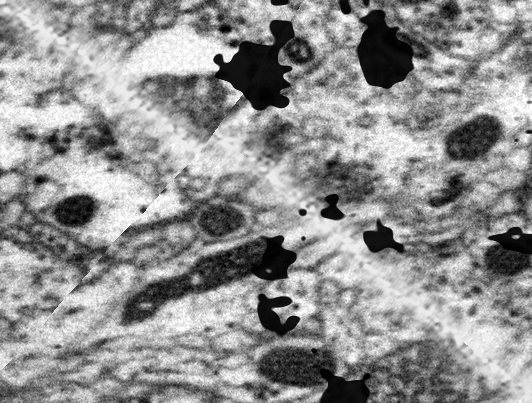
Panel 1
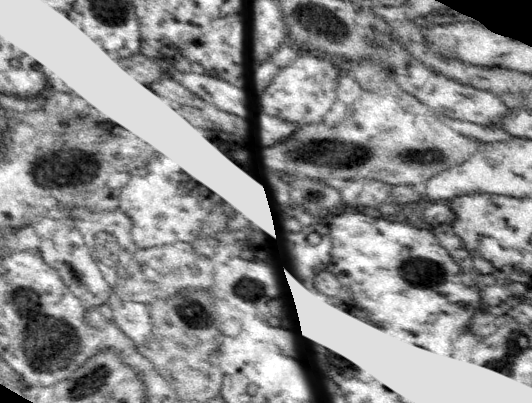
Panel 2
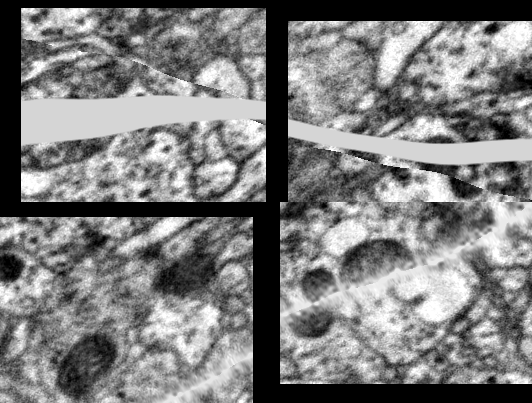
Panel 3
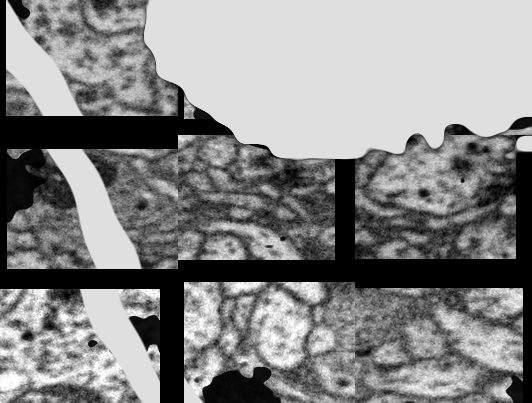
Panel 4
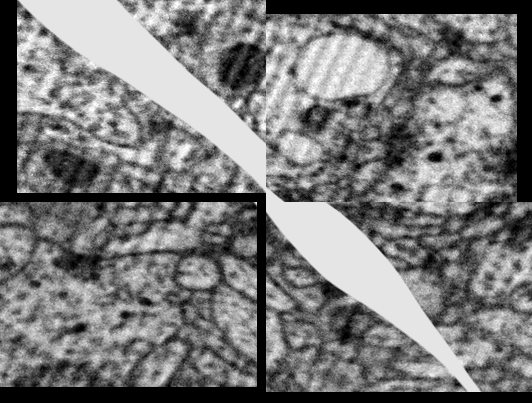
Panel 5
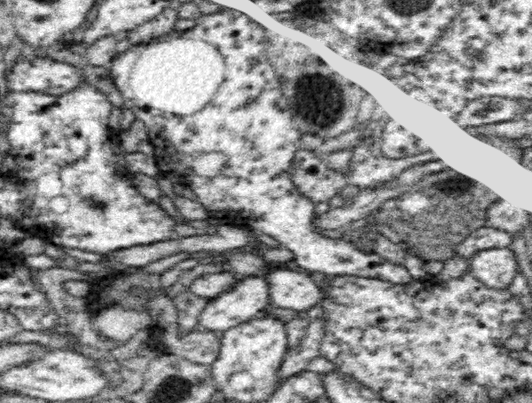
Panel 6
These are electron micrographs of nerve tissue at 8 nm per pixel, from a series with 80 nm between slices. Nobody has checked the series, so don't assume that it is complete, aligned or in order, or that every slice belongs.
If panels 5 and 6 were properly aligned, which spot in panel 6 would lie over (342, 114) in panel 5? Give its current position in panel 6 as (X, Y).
(167, 127)

